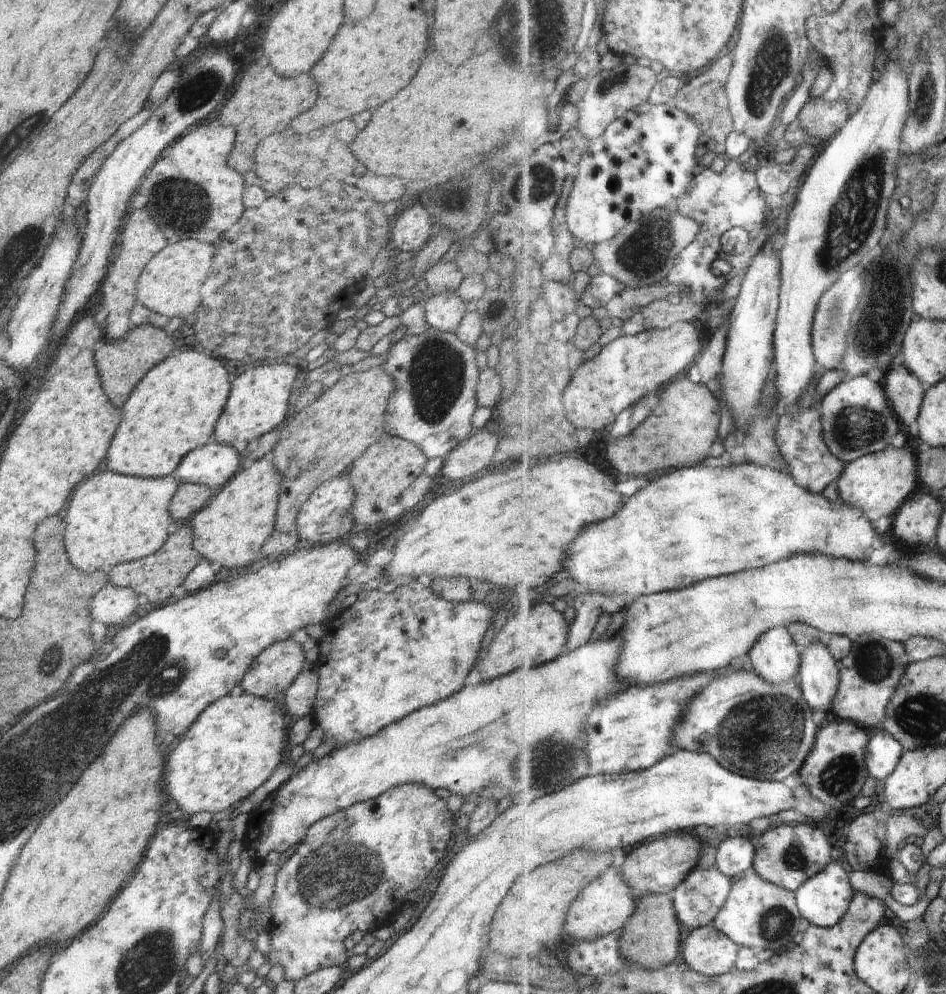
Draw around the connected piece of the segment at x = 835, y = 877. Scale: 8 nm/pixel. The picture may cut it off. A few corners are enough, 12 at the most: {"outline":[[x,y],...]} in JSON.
{"outline":[[834,861],[797,892],[812,925],[833,927],[850,912],[856,890]]}

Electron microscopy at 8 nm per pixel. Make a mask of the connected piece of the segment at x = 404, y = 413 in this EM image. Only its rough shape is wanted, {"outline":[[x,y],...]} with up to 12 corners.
{"outline":[[430,326],[391,344],[385,433],[444,459],[479,407],[476,351]]}

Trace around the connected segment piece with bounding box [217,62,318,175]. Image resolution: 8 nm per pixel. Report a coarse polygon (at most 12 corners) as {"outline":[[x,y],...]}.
{"outline":[[270,64],[248,67],[217,111],[235,130],[228,166],[255,170],[264,136],[310,110],[310,74],[286,78]]}

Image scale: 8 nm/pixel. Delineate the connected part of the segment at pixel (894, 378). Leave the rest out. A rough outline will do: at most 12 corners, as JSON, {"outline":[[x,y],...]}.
{"outline":[[892,368],[884,382],[904,429],[916,430],[927,386],[908,370]]}

